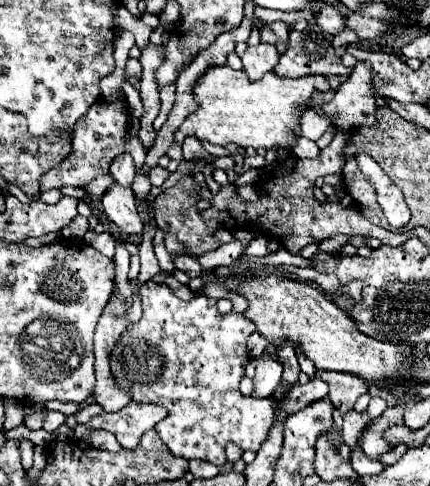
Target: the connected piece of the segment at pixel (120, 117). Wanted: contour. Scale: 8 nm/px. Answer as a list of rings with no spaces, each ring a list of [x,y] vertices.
[[[99,100],[95,102],[87,114],[75,124],[73,130],[73,150],[69,156],[49,172],[45,172],[39,180],[41,192],[51,190],[51,188],[61,188],[61,186],[75,186],[81,188],[81,184],[91,182],[95,176],[109,174],[109,164],[115,156],[123,154],[123,138],[127,134],[127,118],[129,114],[123,110],[121,102],[107,102]]]

